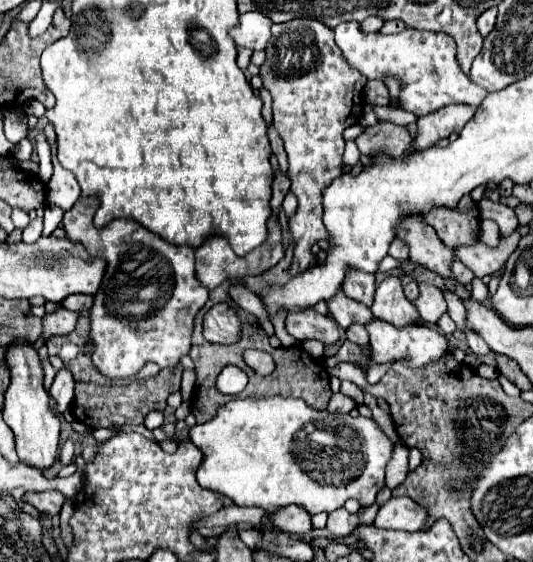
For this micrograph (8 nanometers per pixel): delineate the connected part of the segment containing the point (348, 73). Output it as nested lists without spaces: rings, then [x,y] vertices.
[[[292,19],[282,25],[272,25],[272,39],[266,51],[266,63],[260,67],[260,77],[264,87],[272,95],[272,109],[274,109],[274,127],[278,129],[284,149],[288,153],[288,177],[292,181],[290,191],[298,197],[298,211],[290,219],[290,231],[294,235],[294,261],[292,261],[292,275],[298,271],[306,271],[310,267],[310,247],[318,239],[326,239],[326,227],[322,223],[322,191],[328,183],[340,177],[342,171],[342,153],[344,153],[344,139],[342,131],[354,125],[362,113],[362,87],[366,77],[350,67],[342,55],[342,51],[334,43],[334,31],[320,21],[314,19]]]

